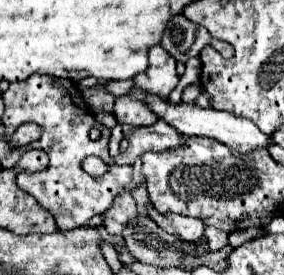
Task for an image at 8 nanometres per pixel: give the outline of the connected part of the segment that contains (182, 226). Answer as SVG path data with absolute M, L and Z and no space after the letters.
M148 204L148 216L158 222L162 230L168 234L178 236L180 240L194 242L204 236L204 222L200 218L190 218L190 216L180 216L180 214L158 214L152 204Z

